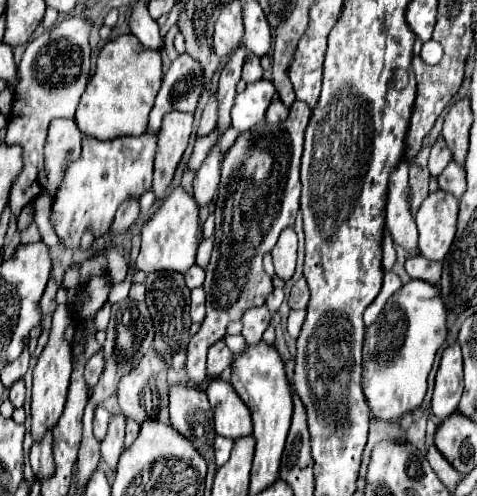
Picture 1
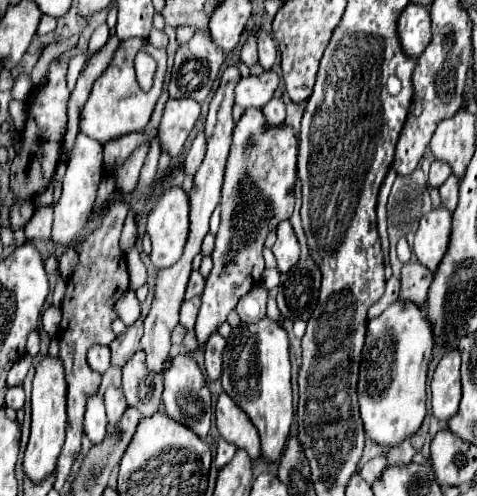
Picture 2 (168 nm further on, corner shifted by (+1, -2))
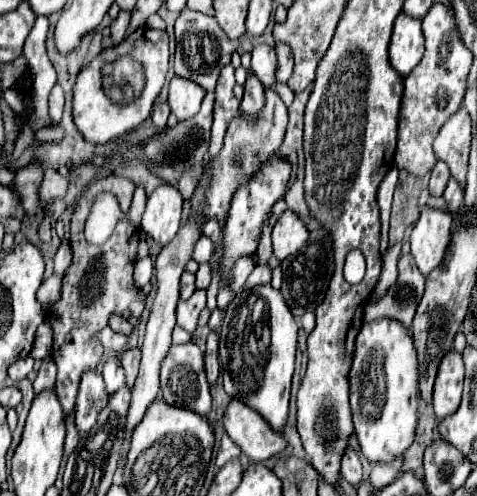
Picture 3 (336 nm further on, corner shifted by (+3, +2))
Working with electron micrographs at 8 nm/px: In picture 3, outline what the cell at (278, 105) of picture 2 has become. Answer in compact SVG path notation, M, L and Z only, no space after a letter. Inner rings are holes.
M266 89L266 103L256 117L244 119L244 115L238 115L238 119L234 119L228 125L222 153L212 163L206 163L202 169L200 183L190 199L192 211L200 211L208 219L216 219L222 229L224 219L228 219L228 207L230 207L232 195L236 193L236 187L240 187L240 183L244 183L244 179L250 179L252 175L256 175L260 165L280 149L280 145L284 141L286 125L288 125L286 105L282 103L282 99L278 97L278 93L274 89Z

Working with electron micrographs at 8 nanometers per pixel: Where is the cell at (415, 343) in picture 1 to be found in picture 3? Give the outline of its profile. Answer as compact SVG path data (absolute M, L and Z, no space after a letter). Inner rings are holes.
M376 319L372 323L362 325L356 337L356 349L348 381L350 381L350 407L352 407L354 433L360 441L362 455L372 463L392 463L394 459L402 457L404 451L414 441L414 431L418 425L418 401L420 401L416 349L410 333L402 327L402 323L396 323L394 319Z

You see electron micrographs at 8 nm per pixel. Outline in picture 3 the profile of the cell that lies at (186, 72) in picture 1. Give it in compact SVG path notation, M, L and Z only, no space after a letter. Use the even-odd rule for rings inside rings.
M184 7L176 19L176 57L174 57L174 71L180 77L188 77L202 85L206 91L216 87L220 69L230 63L232 53L238 49L236 39L228 39L214 17L192 11Z

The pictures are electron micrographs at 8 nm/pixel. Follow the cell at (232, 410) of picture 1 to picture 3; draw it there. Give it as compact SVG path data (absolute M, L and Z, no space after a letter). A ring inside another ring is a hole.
M238 399L228 405L222 421L232 441L254 463L282 453L288 445L282 433L274 431L258 411L248 409L248 405Z

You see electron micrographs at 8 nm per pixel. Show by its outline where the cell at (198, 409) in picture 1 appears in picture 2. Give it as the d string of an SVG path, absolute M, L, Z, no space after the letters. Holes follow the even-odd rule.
M178 355L172 359L172 367L164 373L164 393L162 401L166 405L166 415L178 423L184 423L190 427L200 439L206 439L208 429L210 429L210 391L204 383L202 371L196 365L192 355Z

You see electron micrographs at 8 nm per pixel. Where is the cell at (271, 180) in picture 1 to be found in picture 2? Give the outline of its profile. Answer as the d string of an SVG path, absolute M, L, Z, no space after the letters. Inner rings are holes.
M248 109L234 127L220 201L222 221L212 251L214 267L206 277L202 305L196 321L196 339L200 349L206 345L208 337L226 321L238 299L262 279L266 269L262 259L264 239L270 231L276 231L282 219L290 219L294 211L296 151L298 139L294 129L290 125L270 127L260 109Z

